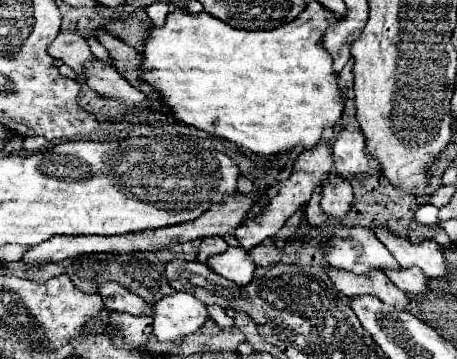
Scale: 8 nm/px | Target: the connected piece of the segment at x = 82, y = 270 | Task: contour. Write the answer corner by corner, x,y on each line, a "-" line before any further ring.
190,242
184,246
184,254
182,252
172,252
172,250
156,250
156,252
132,252
132,254
96,254
96,260
86,254
86,256
78,256
74,260
64,260
60,264
52,264
58,268
48,268
46,274
46,266
42,270
36,270
30,278
36,280
38,284
46,282
52,274
68,274
70,280
74,282
74,286
86,294
94,294
98,292
98,288
106,282
118,282
122,288
142,296
150,306
154,306
158,300
162,300
164,296
172,294
174,290
170,288
170,282
166,280
164,268
170,260
196,260
196,252
198,252
198,244

